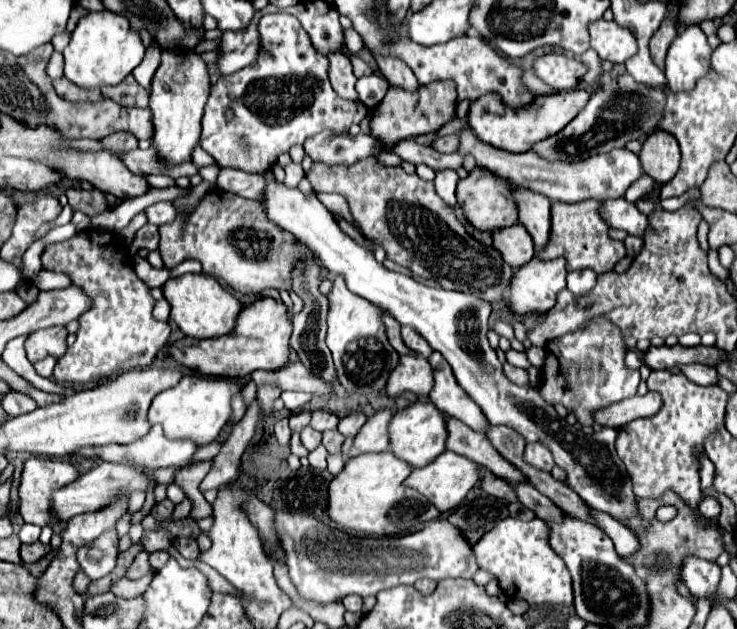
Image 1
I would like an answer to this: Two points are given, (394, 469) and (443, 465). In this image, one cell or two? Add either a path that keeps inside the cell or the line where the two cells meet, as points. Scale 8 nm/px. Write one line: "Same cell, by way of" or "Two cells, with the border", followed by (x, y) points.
Two cells, with the border (414, 468), (404, 484), (422, 493), (439, 509), (443, 516)

